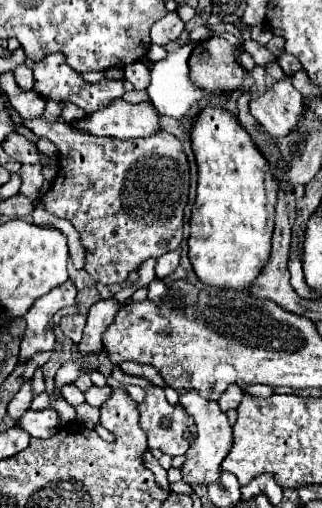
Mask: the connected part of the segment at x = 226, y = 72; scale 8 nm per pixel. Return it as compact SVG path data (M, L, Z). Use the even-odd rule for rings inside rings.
M212 36L208 42L200 44L194 48L192 56L190 56L190 76L194 80L196 86L200 86L202 90L206 92L216 92L216 90L222 90L222 92L230 92L230 90L236 90L242 86L242 78L246 74L245 69L238 64L236 60L236 49L231 44L228 44L224 38L220 36ZM202 52L208 52L208 58L202 58Z

